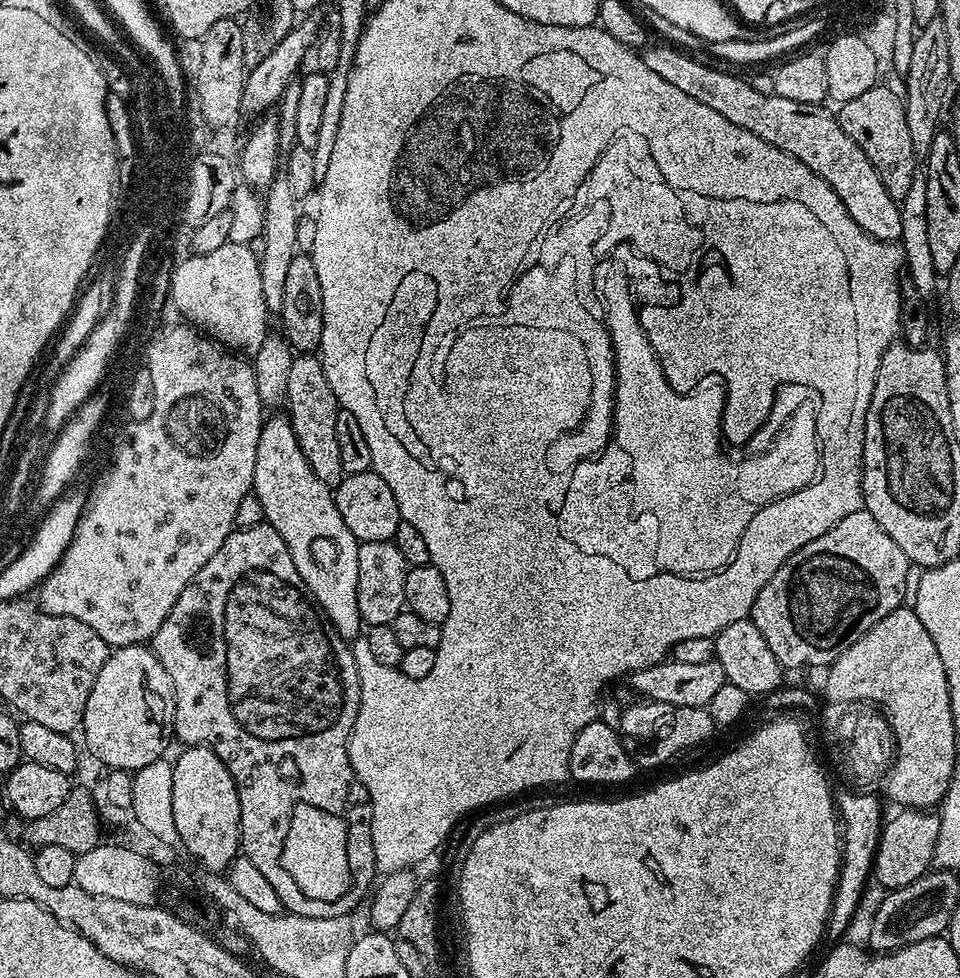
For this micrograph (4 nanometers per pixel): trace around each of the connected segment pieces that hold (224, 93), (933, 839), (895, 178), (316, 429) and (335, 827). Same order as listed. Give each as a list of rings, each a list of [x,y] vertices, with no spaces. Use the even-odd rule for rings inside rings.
[[[239,19],[214,22],[210,30],[201,39],[202,66],[195,76],[196,104],[200,107],[200,116],[212,128],[228,128],[242,114],[242,94],[244,93],[244,78],[246,75],[246,63],[244,64],[244,28]]]
[[[904,808],[896,817],[889,819],[880,831],[880,841],[876,851],[876,863],[874,865],[875,883],[880,883],[884,890],[910,886],[910,882],[918,882],[933,867],[934,845],[938,842],[938,826],[940,817],[935,811],[921,810],[919,808]]]
[[[878,82],[870,90],[858,94],[858,98],[850,98],[850,102],[839,105],[838,119],[842,130],[858,142],[858,146],[866,158],[870,158],[874,170],[878,170],[878,178],[882,178],[882,186],[890,193],[890,198],[901,202],[910,191],[911,183],[918,176],[918,163],[915,160],[913,143],[910,142],[910,131],[906,122],[905,101],[901,93],[887,88],[884,82]]]
[[[312,354],[293,357],[285,399],[286,412],[292,429],[298,438],[299,448],[310,463],[311,470],[324,485],[335,488],[346,475],[342,470],[342,456],[336,438],[337,414],[340,407],[326,380],[319,357]]]
[[[296,798],[296,812],[290,814],[288,826],[292,832],[282,838],[280,854],[276,862],[280,868],[264,868],[266,878],[274,882],[274,891],[278,898],[282,898],[285,909],[293,916],[309,916],[310,918],[334,918],[335,916],[348,916],[351,908],[360,904],[360,899],[369,895],[374,881],[377,879],[377,870],[370,868],[352,868],[350,854],[352,854],[352,820],[328,812],[320,806],[314,806],[306,800]],[[286,872],[298,892],[302,896],[286,896]]]

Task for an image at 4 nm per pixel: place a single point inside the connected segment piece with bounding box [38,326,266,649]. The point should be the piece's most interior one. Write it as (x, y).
(170, 498)

